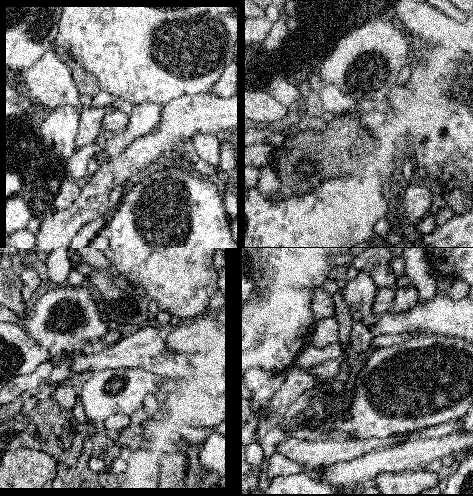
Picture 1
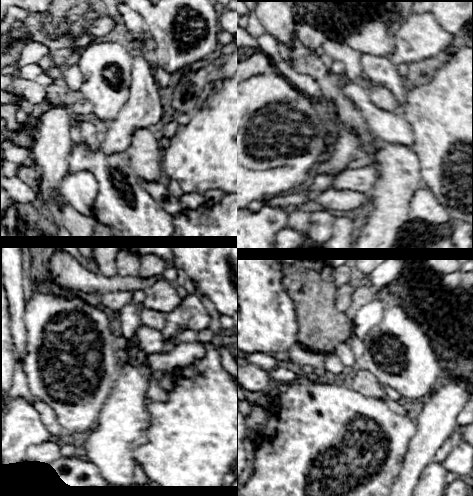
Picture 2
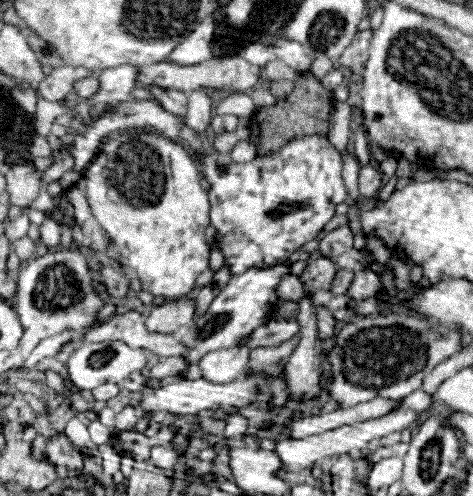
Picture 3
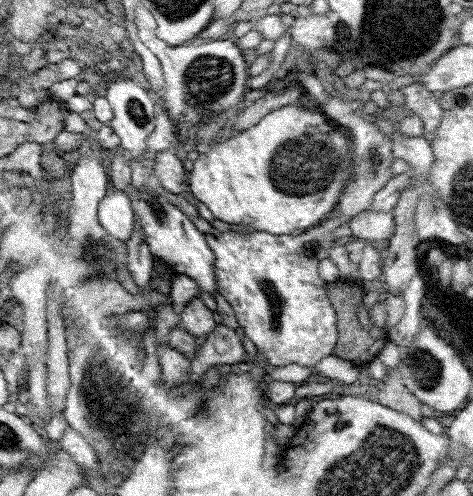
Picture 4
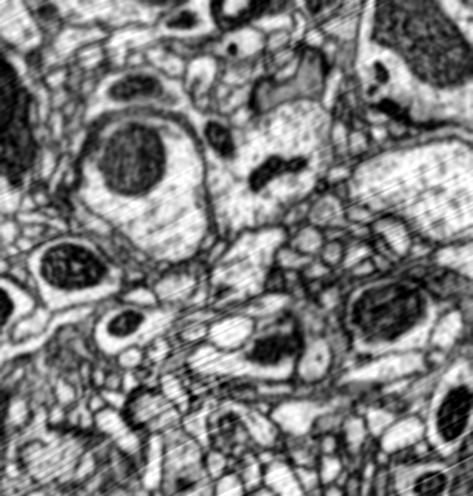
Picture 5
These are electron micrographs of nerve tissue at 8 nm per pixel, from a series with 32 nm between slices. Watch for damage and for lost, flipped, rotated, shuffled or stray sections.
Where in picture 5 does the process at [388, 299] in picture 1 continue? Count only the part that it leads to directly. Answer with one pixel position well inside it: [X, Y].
[332, 252]

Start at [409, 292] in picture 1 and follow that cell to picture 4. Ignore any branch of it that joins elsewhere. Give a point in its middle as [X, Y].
[175, 369]

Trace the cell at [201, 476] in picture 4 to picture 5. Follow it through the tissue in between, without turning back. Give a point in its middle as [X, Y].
[449, 193]

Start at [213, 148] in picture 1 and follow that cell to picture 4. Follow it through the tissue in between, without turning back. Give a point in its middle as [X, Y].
[385, 199]

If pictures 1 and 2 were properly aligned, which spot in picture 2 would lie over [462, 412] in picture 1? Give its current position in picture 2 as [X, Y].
[32, 393]

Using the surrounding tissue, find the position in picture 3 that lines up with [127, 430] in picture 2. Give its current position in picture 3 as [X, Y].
[458, 295]

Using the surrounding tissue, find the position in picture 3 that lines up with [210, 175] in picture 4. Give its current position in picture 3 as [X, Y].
[163, 275]

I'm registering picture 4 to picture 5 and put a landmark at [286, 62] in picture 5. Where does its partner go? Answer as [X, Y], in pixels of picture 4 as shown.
[372, 318]

